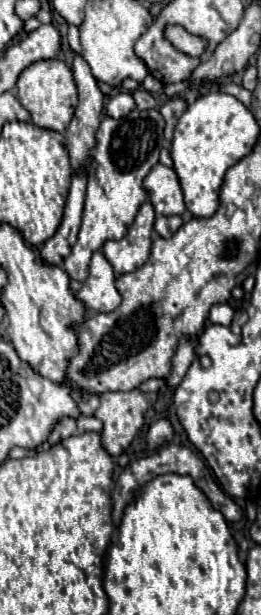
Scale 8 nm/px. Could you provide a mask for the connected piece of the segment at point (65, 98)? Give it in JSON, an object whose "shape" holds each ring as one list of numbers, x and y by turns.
{"shape":[[52,58,52,60,40,60,30,64,16,82,16,98,20,104,30,112,32,122,40,128,50,128,56,132,64,132,74,116,74,96,76,96,76,84,72,70,66,62]]}

